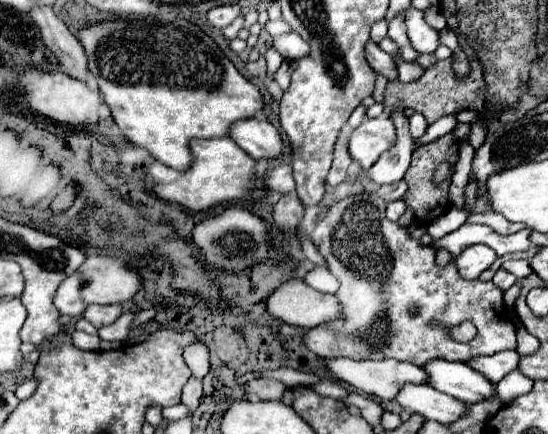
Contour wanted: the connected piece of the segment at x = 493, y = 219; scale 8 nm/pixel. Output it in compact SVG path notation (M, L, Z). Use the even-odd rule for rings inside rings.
M482 212L482 214L470 214L468 220L470 224L484 224L484 226L490 226L492 230L496 230L498 234L512 234L512 232L518 232L522 228L526 228L524 224L512 224L508 222L502 214L498 212Z

